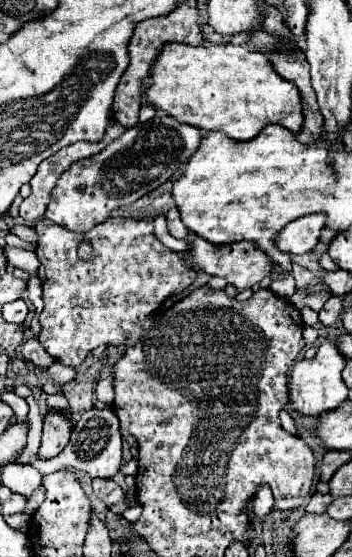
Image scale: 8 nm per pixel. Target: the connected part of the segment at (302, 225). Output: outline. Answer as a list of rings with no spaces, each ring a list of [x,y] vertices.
[[[307,215],[303,219],[287,223],[275,237],[275,245],[279,251],[301,255],[319,243],[319,231],[323,229],[323,215]]]

